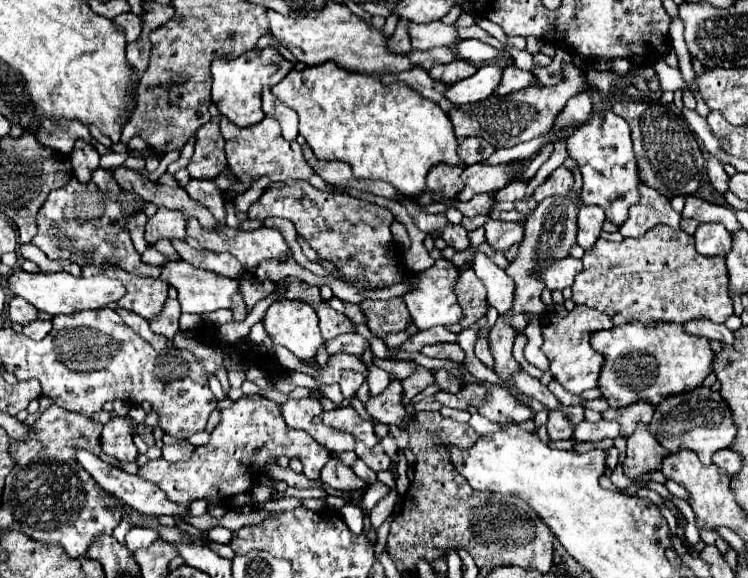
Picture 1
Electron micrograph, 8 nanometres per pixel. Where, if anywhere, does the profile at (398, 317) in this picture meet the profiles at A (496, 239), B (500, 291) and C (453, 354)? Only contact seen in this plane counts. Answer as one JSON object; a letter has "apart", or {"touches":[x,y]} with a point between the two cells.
{"A":"apart","B":"apart","C":"apart"}

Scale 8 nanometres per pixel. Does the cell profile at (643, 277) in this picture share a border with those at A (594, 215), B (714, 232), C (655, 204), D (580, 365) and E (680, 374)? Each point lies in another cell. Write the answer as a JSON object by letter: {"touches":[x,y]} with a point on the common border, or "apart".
{"A":{"touches":[593,245]},"B":{"touches":[701,253]},"C":{"touches":[653,227]},"D":{"touches":[598,309]},"E":{"touches":[649,322]}}

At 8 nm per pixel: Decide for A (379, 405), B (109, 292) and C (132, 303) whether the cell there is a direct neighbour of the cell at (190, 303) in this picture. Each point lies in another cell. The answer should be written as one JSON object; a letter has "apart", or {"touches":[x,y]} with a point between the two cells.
{"A":"apart","B":"apart","C":{"touches":[163,280]}}

